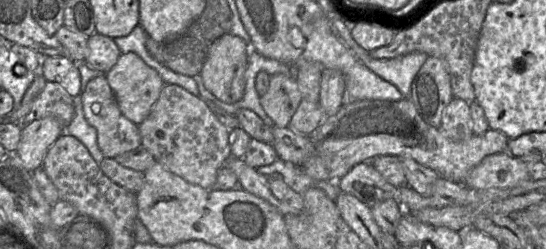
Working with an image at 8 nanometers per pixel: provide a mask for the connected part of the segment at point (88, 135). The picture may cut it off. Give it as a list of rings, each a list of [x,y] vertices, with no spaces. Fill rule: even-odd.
[[[81,95],[73,97],[74,117],[72,121],[63,128],[64,135],[72,135],[77,138],[90,152],[96,163],[101,163],[105,158],[97,144],[97,131],[91,126],[83,112]]]

